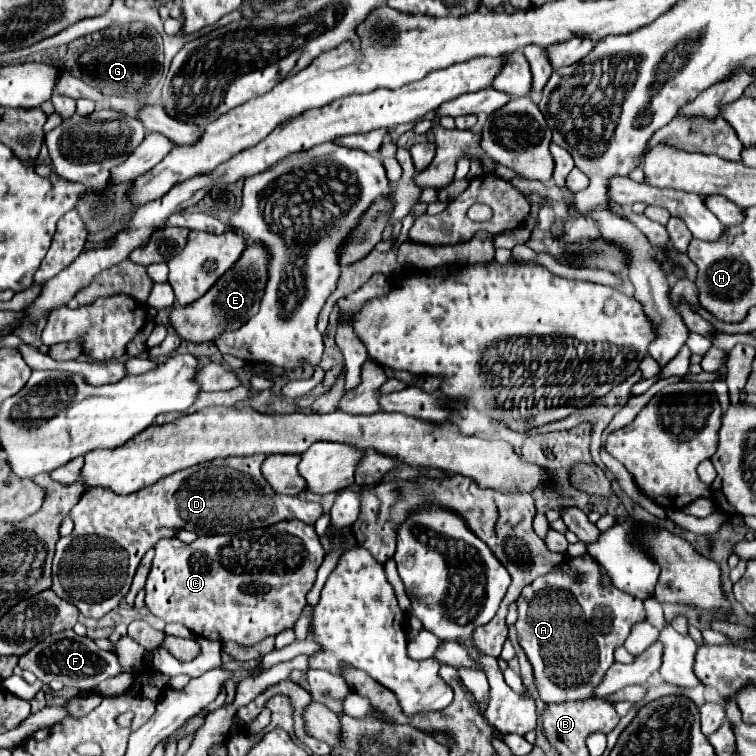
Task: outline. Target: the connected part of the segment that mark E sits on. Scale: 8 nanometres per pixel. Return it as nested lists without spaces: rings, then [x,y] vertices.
[[[259,242],[249,244],[241,260],[225,274],[217,284],[199,300],[189,306],[173,306],[169,312],[169,326],[179,334],[181,340],[193,344],[215,342],[223,332],[239,330],[251,316],[257,314],[259,302],[267,280],[267,254]]]

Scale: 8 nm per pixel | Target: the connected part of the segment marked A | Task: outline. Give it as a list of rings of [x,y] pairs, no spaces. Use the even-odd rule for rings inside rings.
[[[589,554],[563,558],[563,562],[553,566],[545,576],[539,576],[529,586],[525,586],[521,596],[517,598],[517,612],[517,638],[529,662],[533,664],[535,684],[545,704],[591,698],[593,688],[601,682],[601,676],[605,676],[609,666],[615,662],[615,648],[623,646],[625,638],[637,622],[645,620],[645,608],[639,598],[621,592],[615,586],[601,586],[599,562]]]

